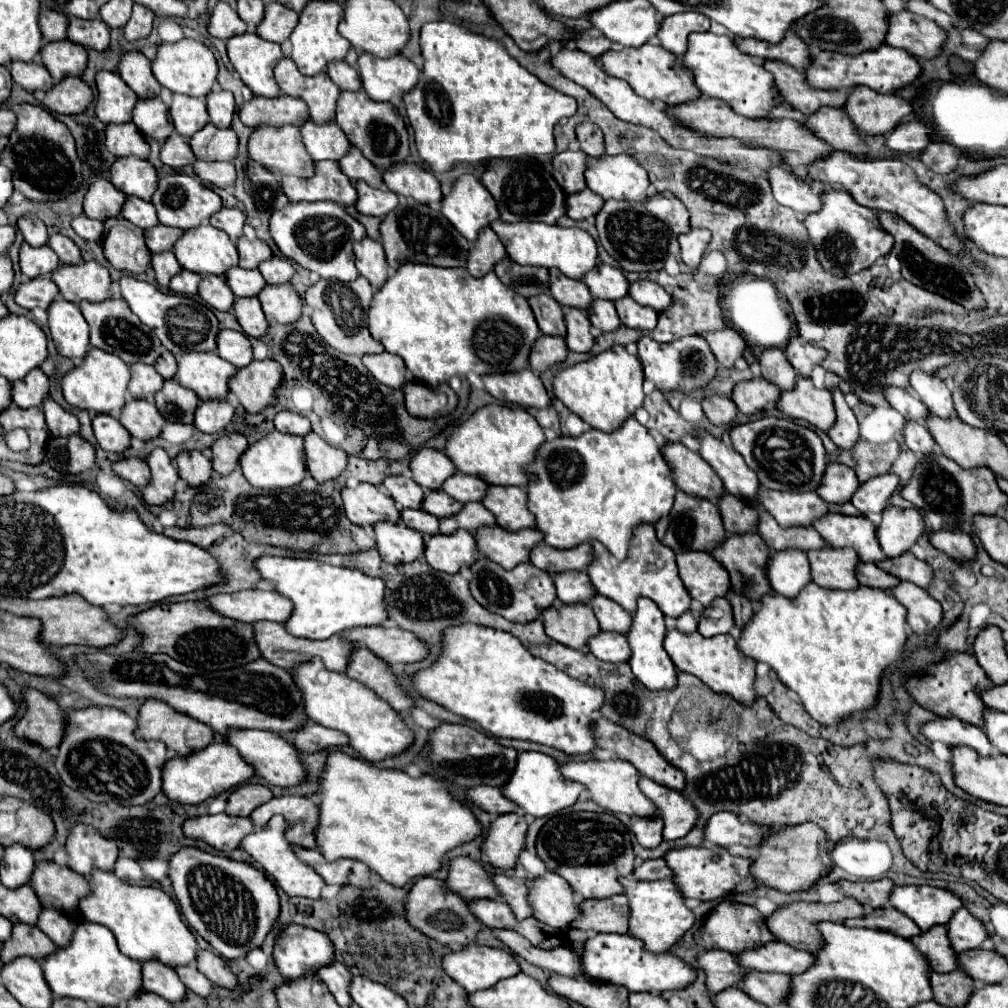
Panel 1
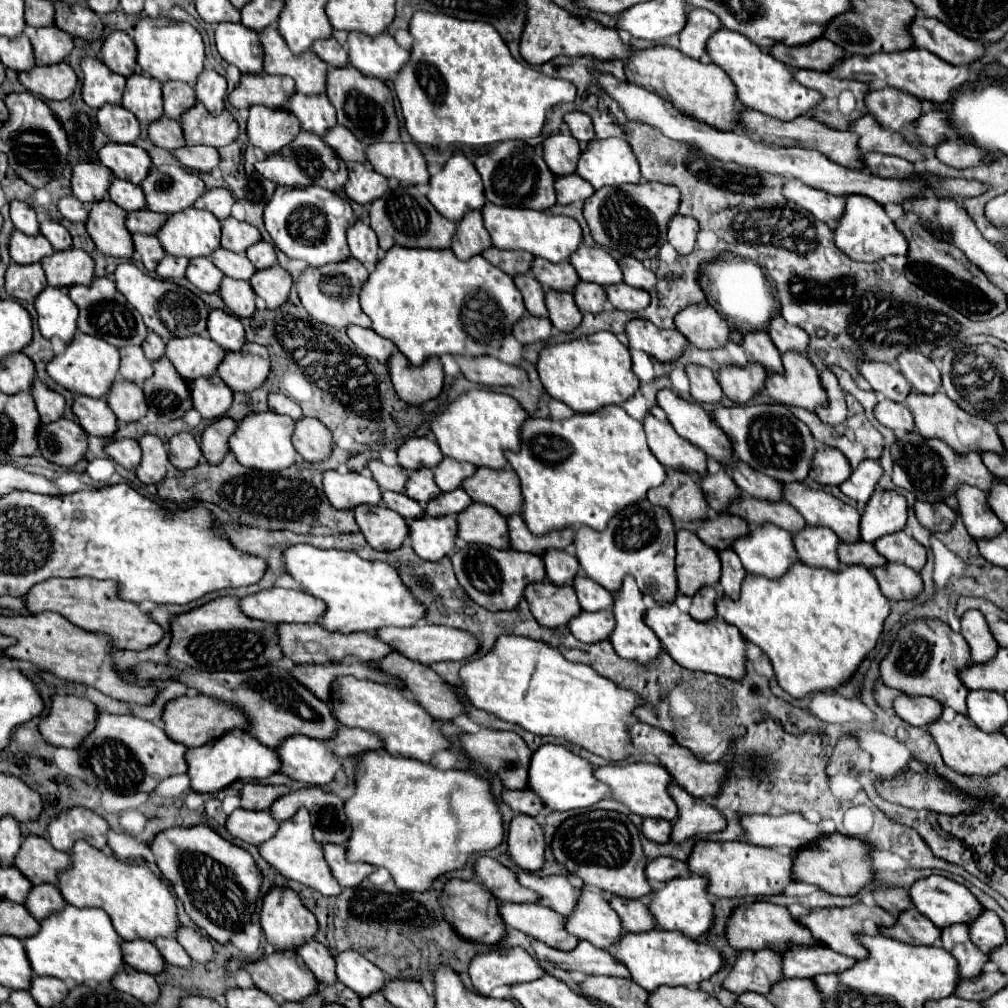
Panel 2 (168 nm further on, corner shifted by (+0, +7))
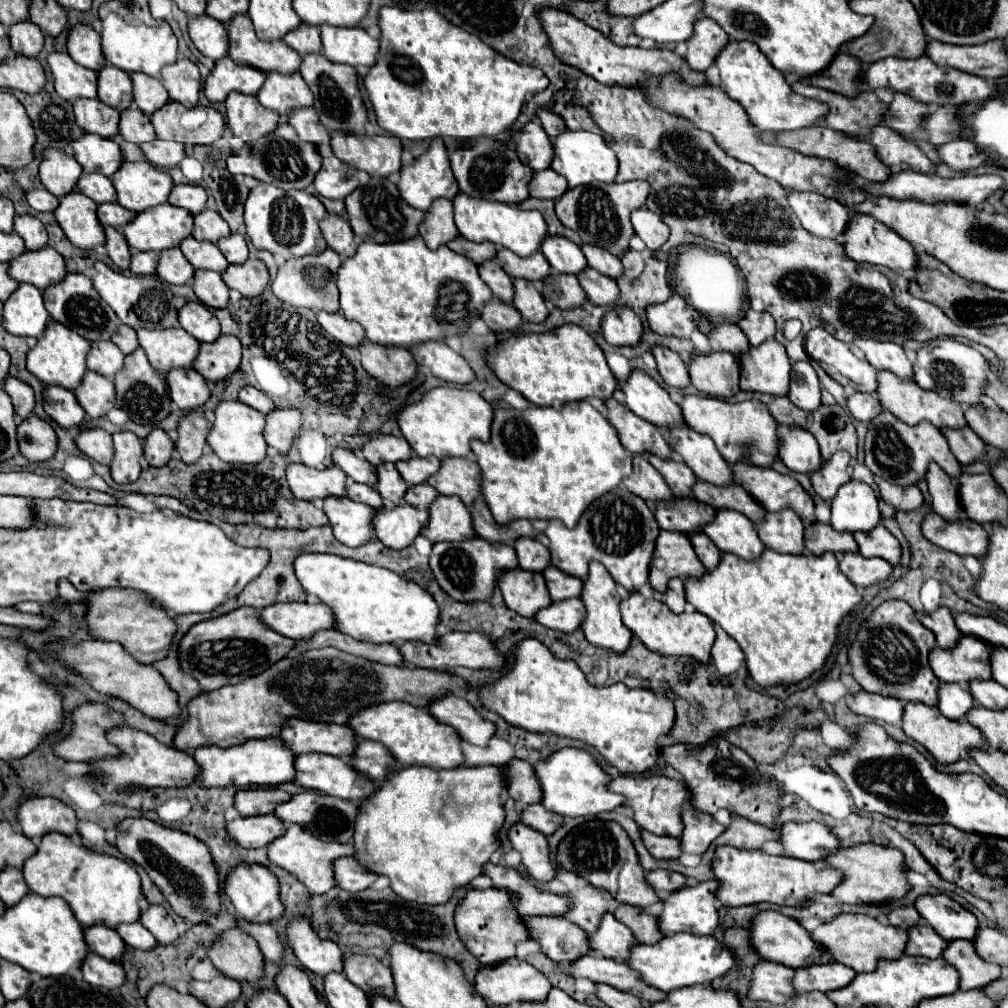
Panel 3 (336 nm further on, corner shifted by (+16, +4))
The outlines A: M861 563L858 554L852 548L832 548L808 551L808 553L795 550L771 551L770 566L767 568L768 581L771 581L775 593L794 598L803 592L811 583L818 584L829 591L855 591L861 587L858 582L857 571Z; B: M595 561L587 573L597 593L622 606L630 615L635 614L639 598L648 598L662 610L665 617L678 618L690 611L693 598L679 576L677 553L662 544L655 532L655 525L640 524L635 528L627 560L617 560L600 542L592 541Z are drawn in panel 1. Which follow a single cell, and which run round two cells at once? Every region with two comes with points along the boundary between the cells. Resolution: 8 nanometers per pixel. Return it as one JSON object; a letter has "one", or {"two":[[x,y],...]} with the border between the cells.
{"A":{"two":[[807,553],[809,568],[813,582]]},"B":"one"}

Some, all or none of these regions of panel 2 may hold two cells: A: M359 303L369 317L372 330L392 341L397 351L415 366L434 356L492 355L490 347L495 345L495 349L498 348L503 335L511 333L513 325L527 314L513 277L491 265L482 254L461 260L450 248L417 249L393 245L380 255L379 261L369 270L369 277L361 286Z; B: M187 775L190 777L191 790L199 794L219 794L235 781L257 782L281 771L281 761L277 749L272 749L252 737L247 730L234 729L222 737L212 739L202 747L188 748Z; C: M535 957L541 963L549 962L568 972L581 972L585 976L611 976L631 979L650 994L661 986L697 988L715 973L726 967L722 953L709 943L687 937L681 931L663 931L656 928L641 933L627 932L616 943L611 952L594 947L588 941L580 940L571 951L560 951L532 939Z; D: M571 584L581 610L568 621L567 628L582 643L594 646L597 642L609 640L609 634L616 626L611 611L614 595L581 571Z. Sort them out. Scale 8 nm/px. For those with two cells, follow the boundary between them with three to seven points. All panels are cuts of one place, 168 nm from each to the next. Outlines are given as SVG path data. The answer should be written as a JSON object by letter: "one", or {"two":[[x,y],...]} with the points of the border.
{"A":"one","B":"one","C":{"two":[[611,952],[614,957],[627,967],[631,978]]},"D":{"two":[[581,610],[595,611],[604,608],[610,610]]}}

